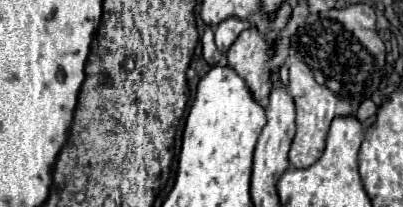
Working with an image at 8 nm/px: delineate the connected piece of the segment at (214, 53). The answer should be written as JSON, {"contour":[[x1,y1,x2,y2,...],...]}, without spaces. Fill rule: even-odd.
{"contour":[[205,27,203,31,203,37,201,37,201,43,203,43,203,57,209,65,217,65,219,59,221,59,221,53,219,49,215,47,215,41,213,41,213,27]]}

